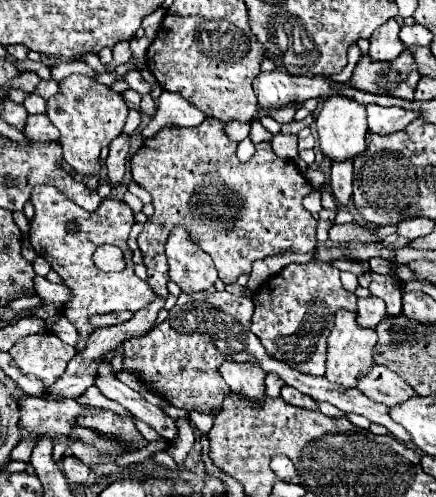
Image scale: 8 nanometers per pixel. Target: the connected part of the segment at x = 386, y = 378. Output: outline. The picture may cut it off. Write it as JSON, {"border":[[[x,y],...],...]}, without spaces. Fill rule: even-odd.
{"border":[[[373,364],[371,372],[365,372],[359,378],[357,388],[363,390],[371,400],[387,406],[395,406],[415,396],[415,392],[407,388],[407,384],[395,372],[391,372],[387,366],[381,366],[381,364]]]}

